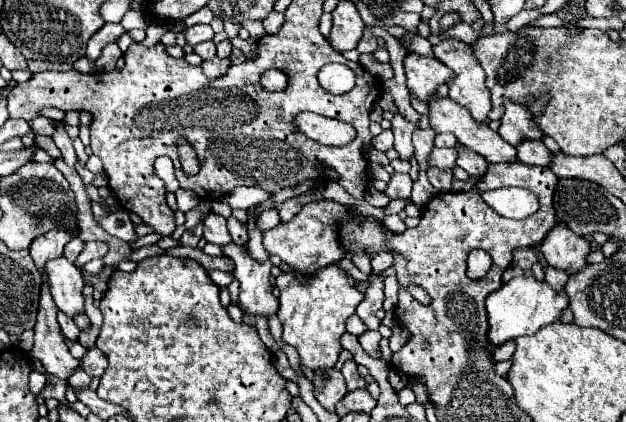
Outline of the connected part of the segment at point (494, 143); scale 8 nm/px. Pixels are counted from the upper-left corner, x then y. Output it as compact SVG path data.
M433 95L433 97L429 99L429 119L431 119L431 127L433 127L437 133L445 133L445 131L447 131L447 133L453 133L463 147L479 153L479 155L485 157L487 161L493 161L493 163L499 163L499 161L503 161L503 163L513 163L513 161L517 161L517 149L515 149L513 145L509 145L507 141L503 141L501 135L499 135L497 131L491 131L487 125L475 123L473 117L469 115L469 111L463 109L461 105L455 105L449 97L437 99L437 97Z

